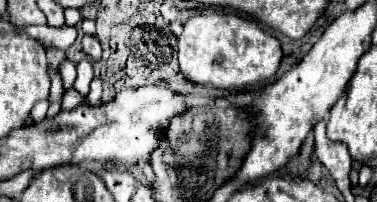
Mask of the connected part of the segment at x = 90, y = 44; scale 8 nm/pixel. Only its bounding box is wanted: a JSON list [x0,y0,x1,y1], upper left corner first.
[82,36,102,60]

